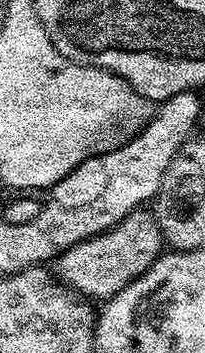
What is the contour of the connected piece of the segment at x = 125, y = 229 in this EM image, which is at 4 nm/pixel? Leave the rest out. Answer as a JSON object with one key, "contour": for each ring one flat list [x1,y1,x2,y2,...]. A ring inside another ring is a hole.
{"contour":[[138,208,113,229,68,247,56,259,55,274,70,290,76,290,86,300,108,300,123,292,123,288,127,288,127,284,134,282,140,274,147,272,162,250,163,239,157,219,148,209]]}

